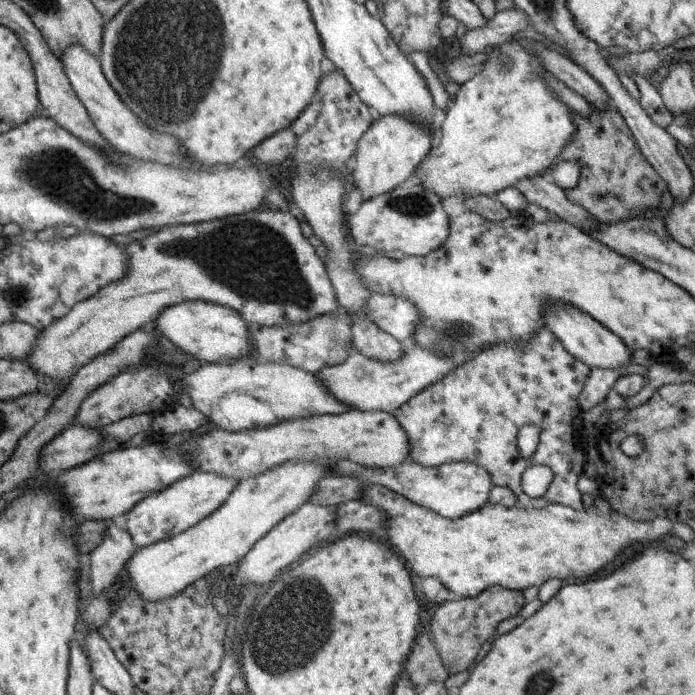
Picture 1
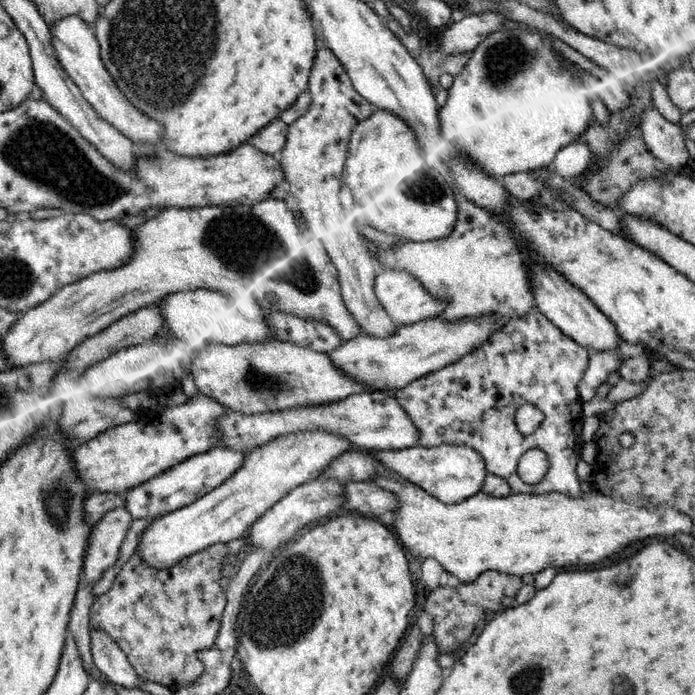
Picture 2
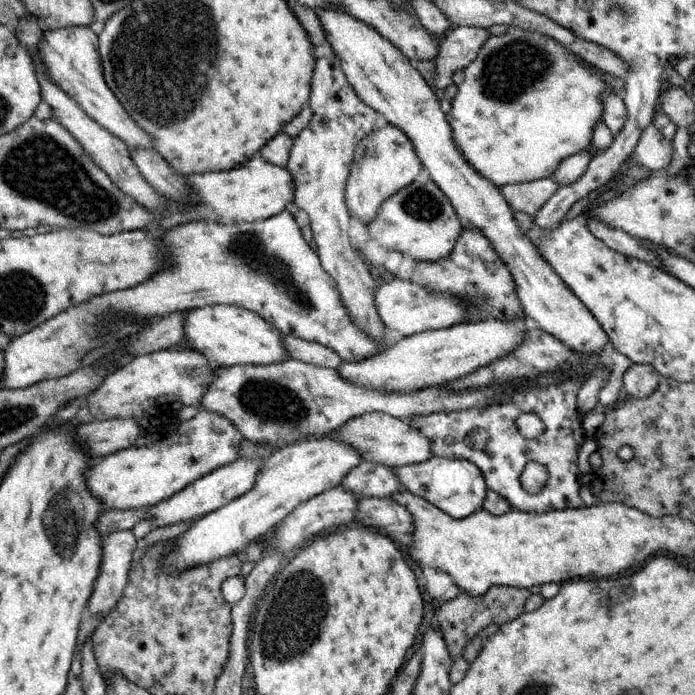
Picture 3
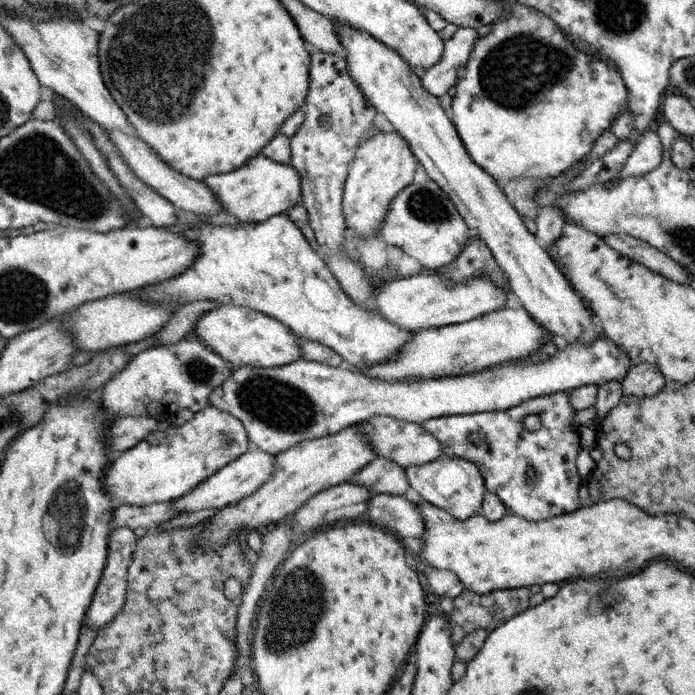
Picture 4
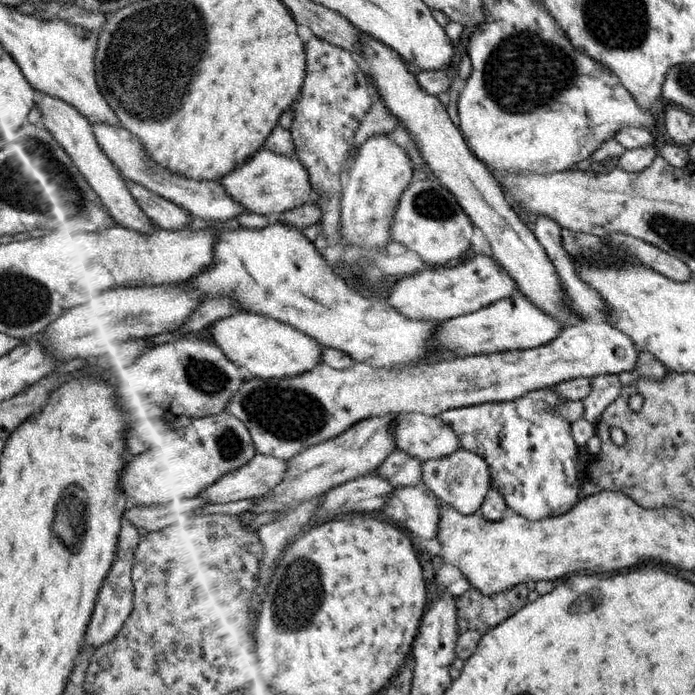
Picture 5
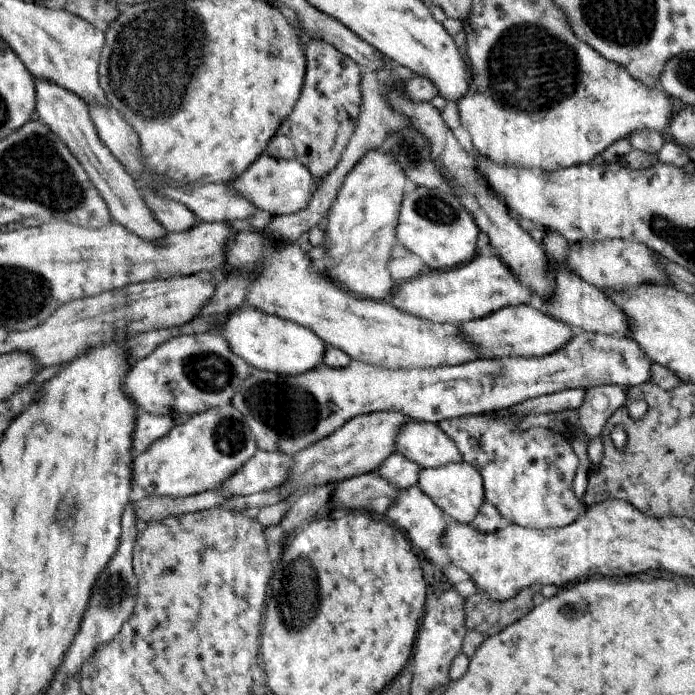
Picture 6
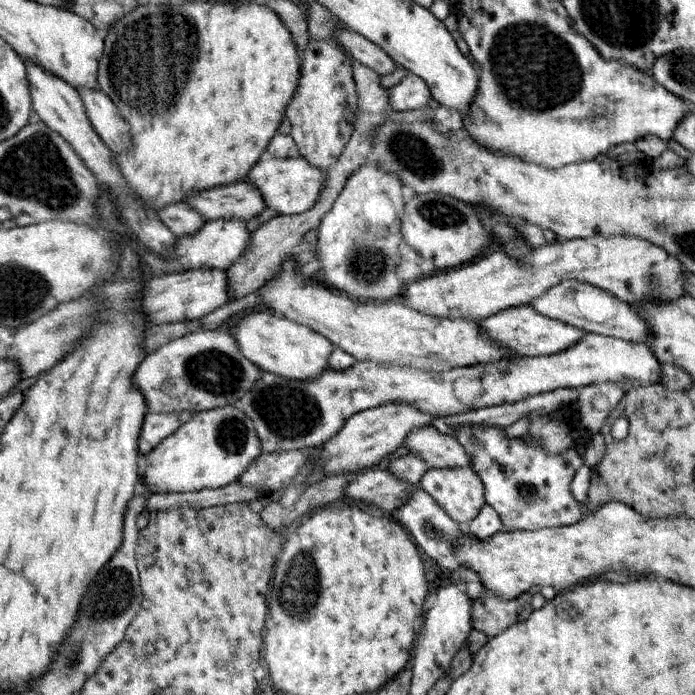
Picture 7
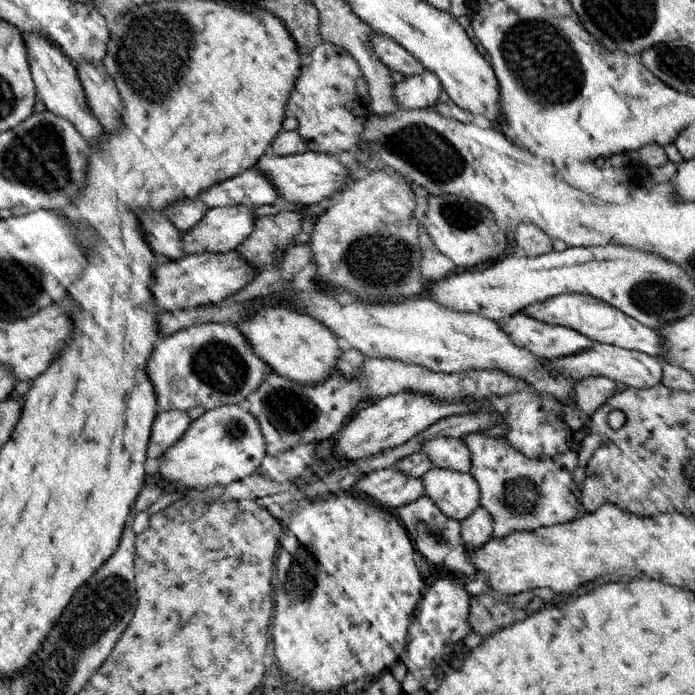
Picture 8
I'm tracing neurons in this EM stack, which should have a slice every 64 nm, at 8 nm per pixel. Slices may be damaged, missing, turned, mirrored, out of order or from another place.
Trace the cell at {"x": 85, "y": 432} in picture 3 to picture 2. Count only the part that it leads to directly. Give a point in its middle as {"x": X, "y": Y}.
{"x": 81, "y": 419}

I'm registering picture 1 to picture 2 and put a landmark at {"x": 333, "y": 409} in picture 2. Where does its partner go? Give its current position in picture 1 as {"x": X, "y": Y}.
{"x": 334, "y": 426}

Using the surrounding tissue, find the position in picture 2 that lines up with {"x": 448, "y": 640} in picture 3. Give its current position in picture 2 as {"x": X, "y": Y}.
{"x": 442, "y": 625}

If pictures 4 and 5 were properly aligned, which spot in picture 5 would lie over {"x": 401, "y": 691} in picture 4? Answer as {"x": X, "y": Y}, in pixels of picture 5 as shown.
{"x": 401, "y": 688}

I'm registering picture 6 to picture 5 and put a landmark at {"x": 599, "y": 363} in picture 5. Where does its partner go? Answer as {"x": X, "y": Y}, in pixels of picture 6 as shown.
{"x": 601, "y": 373}

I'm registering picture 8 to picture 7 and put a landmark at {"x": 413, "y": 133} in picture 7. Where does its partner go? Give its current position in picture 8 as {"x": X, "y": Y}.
{"x": 429, "y": 130}

